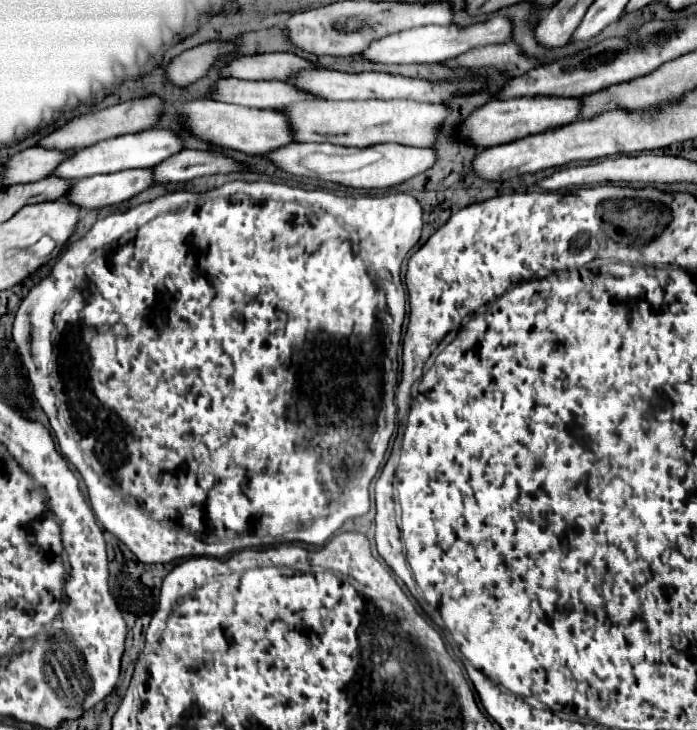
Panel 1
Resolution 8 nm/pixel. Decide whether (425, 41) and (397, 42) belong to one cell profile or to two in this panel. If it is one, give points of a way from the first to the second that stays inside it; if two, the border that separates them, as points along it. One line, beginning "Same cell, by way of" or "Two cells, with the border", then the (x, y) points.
Same cell, by way of (411, 42)

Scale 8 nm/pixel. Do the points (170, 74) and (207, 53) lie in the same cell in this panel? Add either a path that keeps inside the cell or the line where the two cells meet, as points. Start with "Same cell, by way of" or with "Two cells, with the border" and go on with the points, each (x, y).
Same cell, by way of (188, 67)

